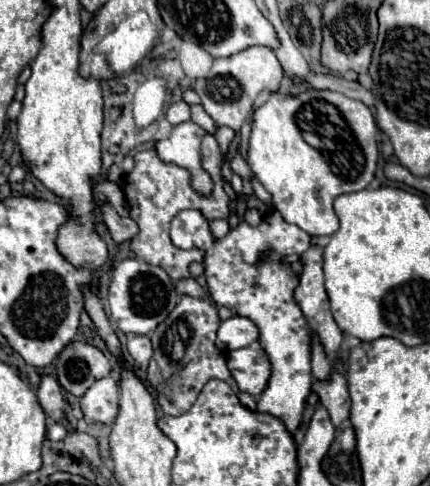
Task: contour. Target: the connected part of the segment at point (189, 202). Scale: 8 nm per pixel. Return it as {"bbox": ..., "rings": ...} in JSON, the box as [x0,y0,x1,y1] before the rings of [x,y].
{"bbox":[123,134,229,280],"rings":[[[205,134],[205,138],[203,138],[203,168],[213,180],[213,190],[211,190],[209,196],[197,194],[195,188],[191,186],[191,174],[185,168],[161,162],[159,156],[155,154],[155,150],[137,152],[133,158],[135,158],[135,168],[133,168],[131,174],[127,174],[125,186],[123,186],[125,198],[131,206],[131,218],[139,226],[137,236],[131,238],[131,250],[137,258],[165,268],[165,272],[171,276],[171,280],[189,278],[189,270],[187,270],[189,264],[191,262],[201,262],[203,252],[182,250],[177,246],[173,246],[167,230],[169,230],[169,222],[175,218],[175,214],[179,214],[185,208],[201,210],[207,220],[225,218],[229,214],[229,196],[225,194],[223,180],[221,180],[221,152],[219,152],[219,146],[217,146],[217,142],[211,134]]]}

